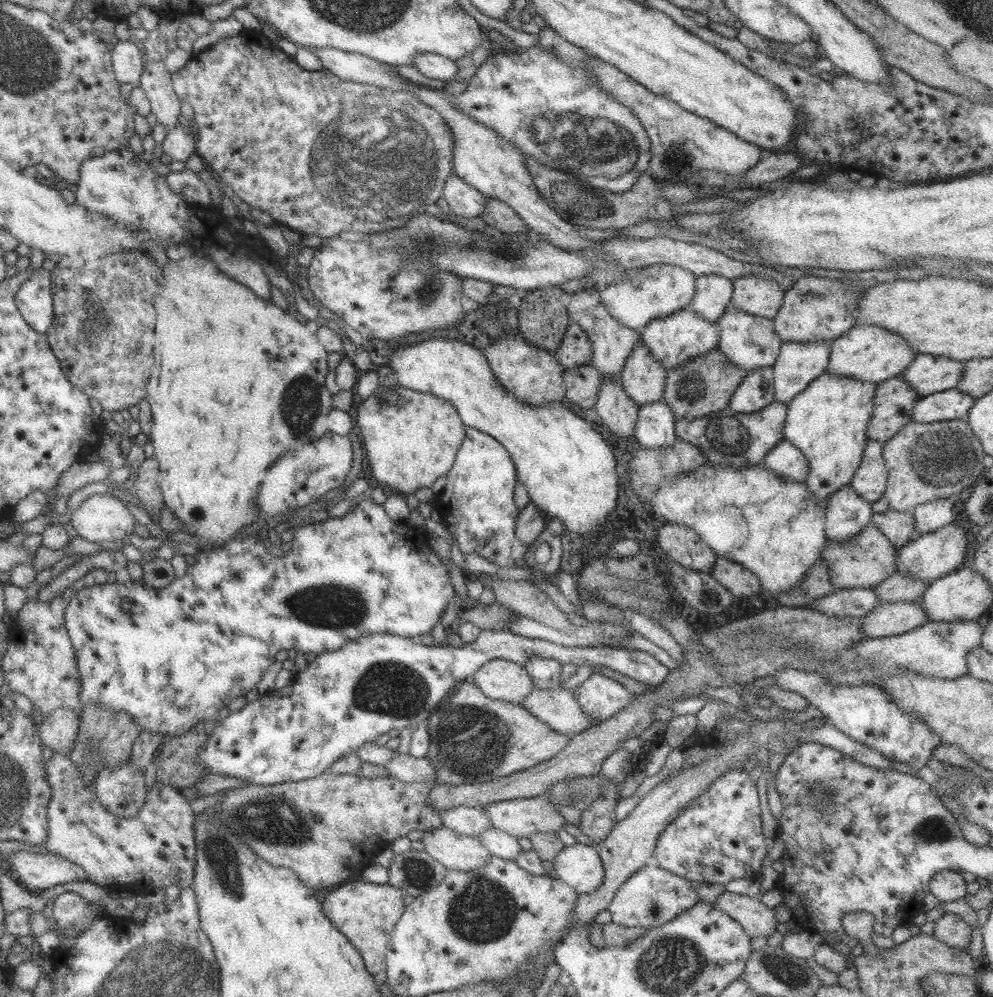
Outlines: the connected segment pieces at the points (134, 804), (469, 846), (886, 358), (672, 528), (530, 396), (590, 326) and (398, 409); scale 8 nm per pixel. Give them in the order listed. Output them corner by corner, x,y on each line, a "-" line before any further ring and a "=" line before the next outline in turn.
132,758
118,768
98,770
92,788
110,814
130,818
136,816
146,802
144,772
136,768
=
444,826
428,829
421,838
424,851
450,870
475,872
492,854
477,837
462,836
=
876,324
868,326
853,326
849,331
832,341
830,360
826,372
838,376
850,376
862,382
882,382
900,375
918,355
916,350
908,346
908,342
896,334
892,334
=
667,523
658,530
658,547
662,552
686,568
710,573
717,554
692,528
=
503,334
492,339
482,349
496,380
511,396
520,403
540,407
549,403
566,402
563,374
565,368
558,362
556,351
542,350
532,346
528,340
517,334
=
586,289
572,294
567,310
571,321
580,324
592,342
592,366
600,370
603,378
619,380
622,368
624,368
628,356
632,354
632,350
636,348
636,344
641,340
641,335
618,322
602,304
597,291
=
396,385
395,388
378,388
369,398
359,402
357,407
356,430
379,486
406,496
416,494
418,488
430,488
439,476
445,476
452,469
467,430
452,403
430,393

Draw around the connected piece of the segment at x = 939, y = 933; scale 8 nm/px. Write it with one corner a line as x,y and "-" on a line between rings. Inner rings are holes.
944,913
935,923
933,936
943,944
958,949
971,944
973,928
960,915

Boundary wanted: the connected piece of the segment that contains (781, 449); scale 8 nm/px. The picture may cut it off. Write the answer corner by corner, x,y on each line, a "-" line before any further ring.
783,439
768,452
765,468
774,475
784,476
792,482
804,483
809,474
808,462
792,442

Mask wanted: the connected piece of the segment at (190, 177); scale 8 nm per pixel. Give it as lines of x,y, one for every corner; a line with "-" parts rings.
185,168
181,171
170,171
165,178
166,184
170,186
170,190
178,194
183,200
204,205
213,204
211,201
211,193
206,183
204,183
205,180
202,180
197,172

